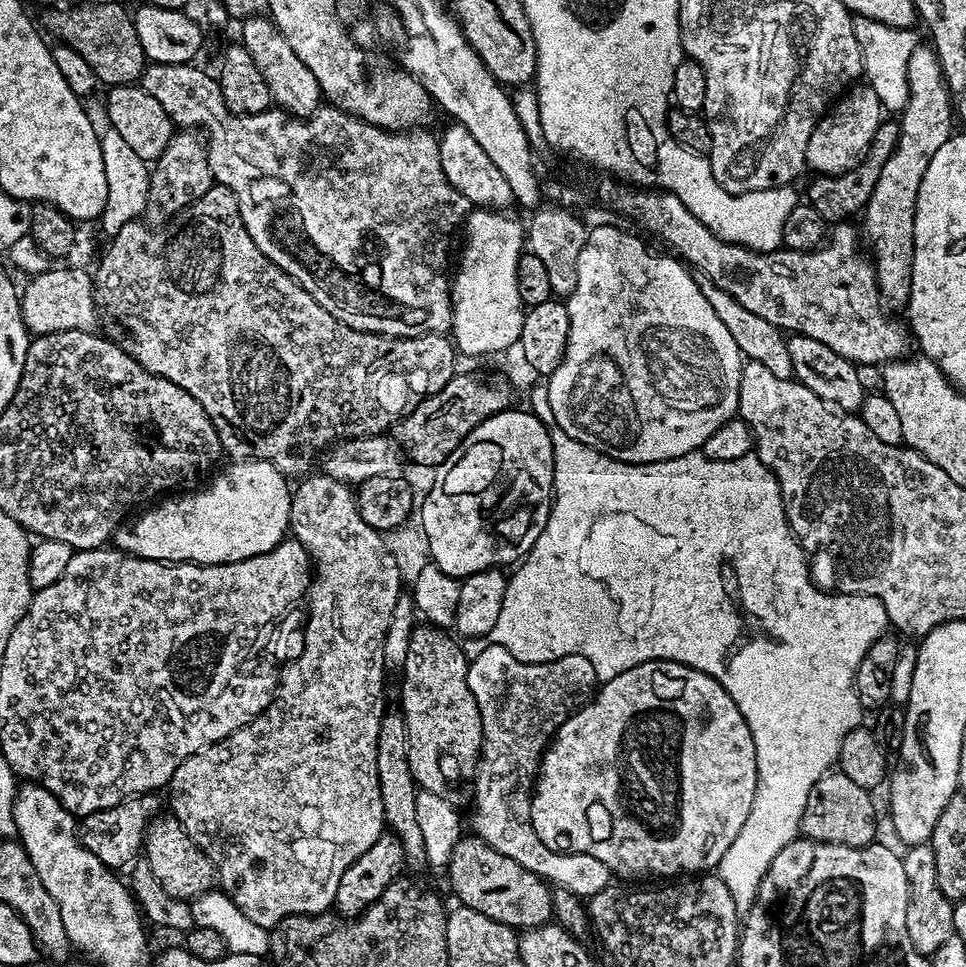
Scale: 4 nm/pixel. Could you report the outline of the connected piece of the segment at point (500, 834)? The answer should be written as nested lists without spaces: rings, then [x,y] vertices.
[[[491,642],[485,644],[485,648],[476,657],[474,655],[471,657],[468,665],[468,685],[470,686],[470,694],[474,694],[476,705],[480,711],[480,717],[482,718],[482,738],[484,739],[484,745],[480,748],[480,763],[476,765],[475,779],[477,781],[481,780],[480,792],[492,804],[484,804],[481,806],[480,816],[476,816],[472,820],[471,831],[475,835],[481,836],[490,846],[494,846],[494,850],[498,850],[498,854],[506,854],[506,858],[514,858],[514,862],[518,862],[526,870],[533,872],[534,875],[541,876],[549,885],[555,886],[556,888],[564,888],[568,892],[572,892],[575,896],[581,898],[591,898],[594,894],[598,894],[598,890],[607,888],[609,884],[613,883],[613,873],[609,872],[605,864],[598,862],[598,858],[594,858],[590,854],[582,854],[581,852],[555,852],[547,848],[542,842],[542,838],[538,838],[538,834],[534,834],[534,826],[532,825],[532,793],[534,791],[536,777],[540,770],[540,761],[544,755],[544,749],[552,743],[552,738],[562,726],[562,722],[566,722],[566,718],[570,718],[581,708],[582,699],[580,700],[580,696],[584,696],[583,698],[591,697],[598,687],[598,681],[594,674],[594,666],[590,666],[590,662],[578,654],[570,654],[569,656],[563,656],[557,660],[542,662],[541,664],[527,664],[518,658],[514,658],[514,654],[510,654],[510,650],[506,650],[502,646]]]

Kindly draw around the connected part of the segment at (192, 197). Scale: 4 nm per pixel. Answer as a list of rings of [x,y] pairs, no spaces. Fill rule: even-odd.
[[[177,131],[151,165],[148,177],[148,206],[146,220],[149,225],[163,226],[178,212],[189,208],[202,194],[212,189],[214,181],[208,161],[208,141],[199,131]]]

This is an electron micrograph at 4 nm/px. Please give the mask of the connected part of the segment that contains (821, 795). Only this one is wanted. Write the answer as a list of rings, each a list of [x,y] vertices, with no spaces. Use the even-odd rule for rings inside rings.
[[[830,770],[810,790],[810,798],[806,798],[806,810],[802,814],[800,831],[809,840],[817,840],[823,844],[841,844],[842,846],[854,846],[865,848],[873,843],[876,836],[876,808],[872,805],[873,793],[867,788],[857,786],[852,779],[846,778],[839,770]]]

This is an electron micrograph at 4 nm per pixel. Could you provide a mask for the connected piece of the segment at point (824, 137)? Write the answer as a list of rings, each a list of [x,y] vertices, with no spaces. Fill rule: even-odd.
[[[860,82],[855,86],[849,87],[829,107],[828,111],[820,117],[820,121],[814,126],[814,130],[806,142],[807,167],[809,169],[813,168],[813,173],[825,176],[838,176],[841,172],[849,172],[859,162],[860,157],[867,153],[870,142],[874,138],[878,126],[882,123],[882,116],[880,115],[882,115],[880,99],[878,98],[878,94],[874,94],[874,90],[868,83]]]

